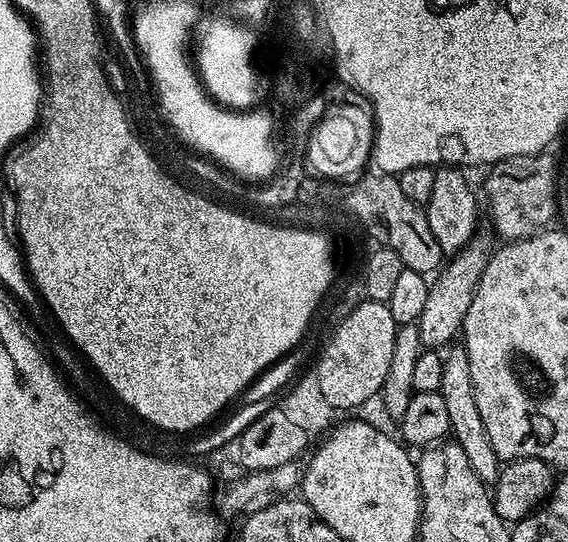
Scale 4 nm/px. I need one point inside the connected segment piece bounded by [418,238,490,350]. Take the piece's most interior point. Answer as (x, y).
(449, 296)

